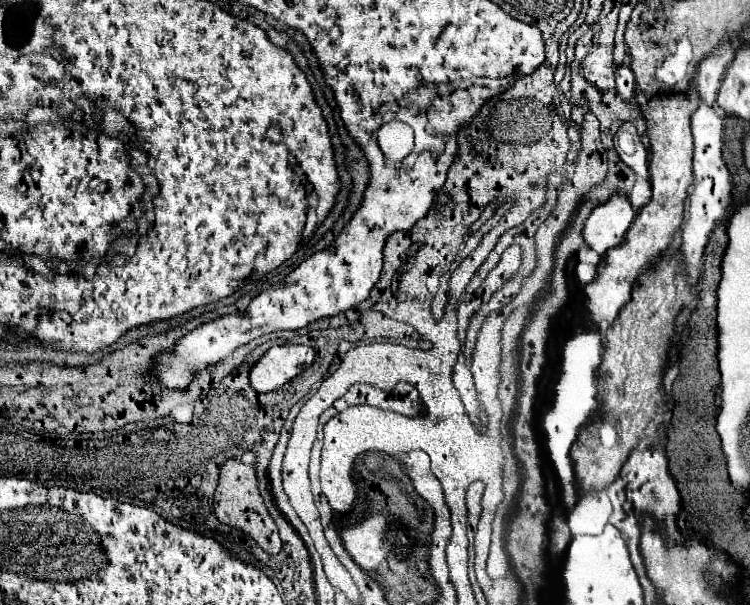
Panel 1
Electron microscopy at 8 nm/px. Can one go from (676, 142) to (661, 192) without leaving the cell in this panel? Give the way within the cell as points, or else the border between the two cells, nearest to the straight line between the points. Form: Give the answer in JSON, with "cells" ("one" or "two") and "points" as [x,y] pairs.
{"cells":"one","points":[[668,184]]}

